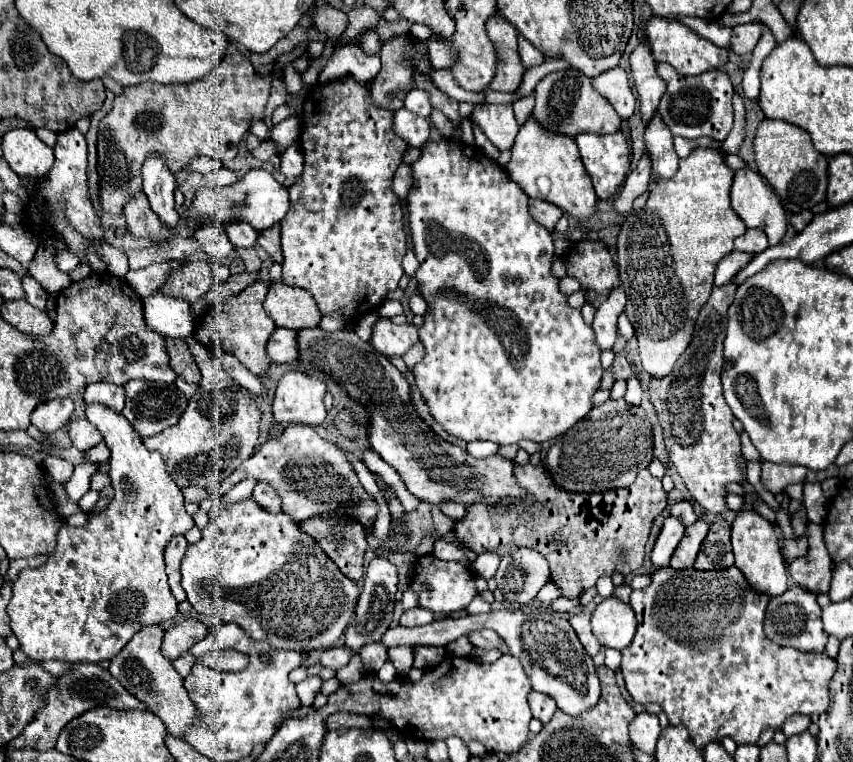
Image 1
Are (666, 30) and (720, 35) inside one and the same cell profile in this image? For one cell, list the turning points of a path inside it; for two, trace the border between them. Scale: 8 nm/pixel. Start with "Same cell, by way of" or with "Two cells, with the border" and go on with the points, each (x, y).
Two cells, with the border (676, 19), (687, 25), (692, 31), (695, 31), (700, 37), (709, 39), (718, 47), (729, 49)

